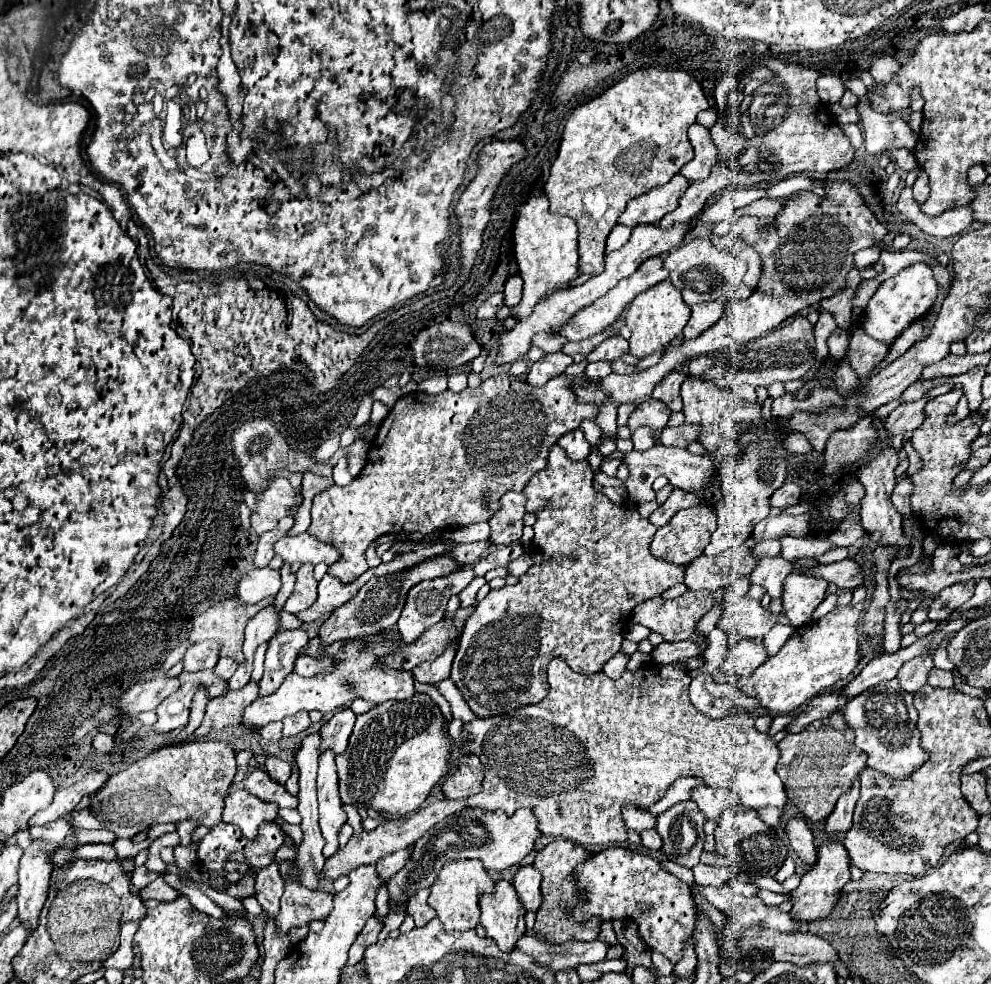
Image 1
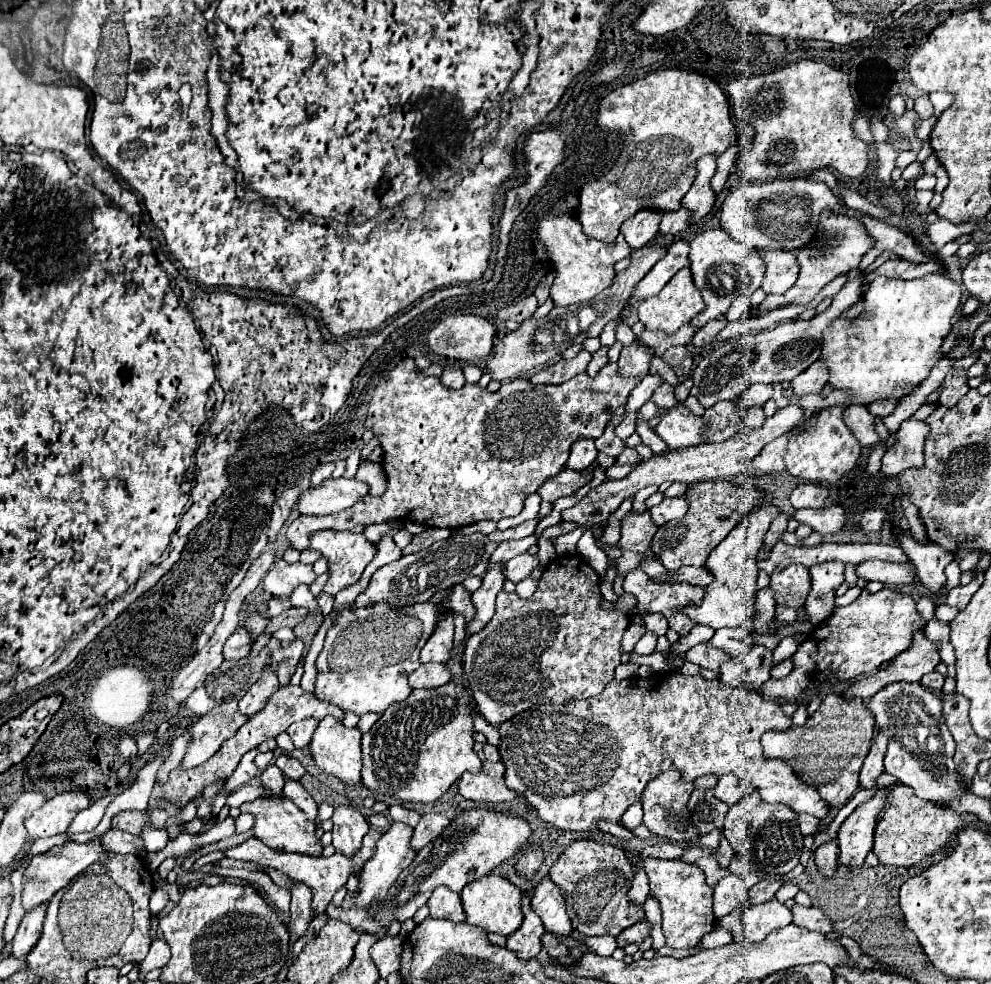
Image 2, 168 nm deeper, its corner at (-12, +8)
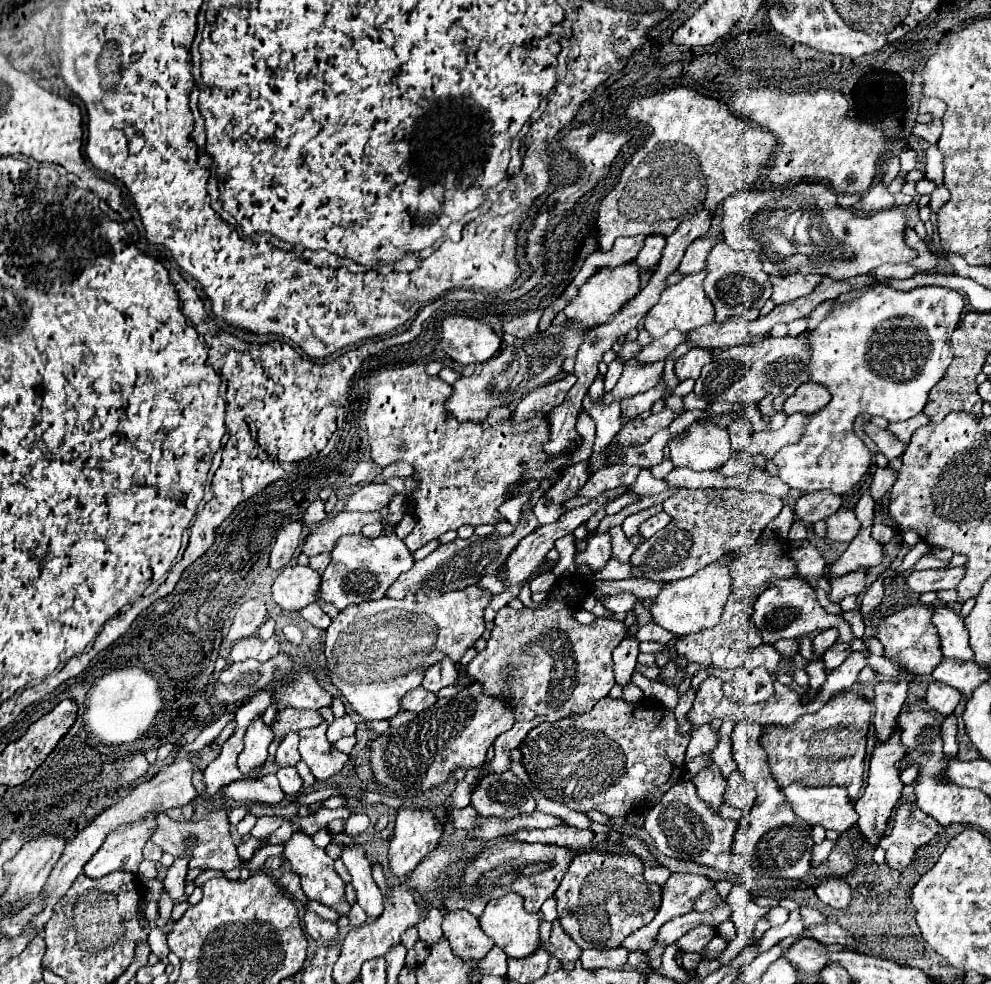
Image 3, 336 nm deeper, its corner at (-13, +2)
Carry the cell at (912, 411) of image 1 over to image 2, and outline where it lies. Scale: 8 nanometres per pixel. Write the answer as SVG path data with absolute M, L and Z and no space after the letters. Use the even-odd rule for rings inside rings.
M907 418L901 422L899 430L893 434L895 444L887 448L883 456L881 472L885 476L897 476L907 468L921 468L923 466L923 440L929 432L925 420Z

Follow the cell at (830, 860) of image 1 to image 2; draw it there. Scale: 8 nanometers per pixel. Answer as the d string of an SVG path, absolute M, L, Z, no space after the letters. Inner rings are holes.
M877 790L871 800L857 806L841 824L837 832L839 844L839 864L845 866L861 866L865 862L867 852L873 844L875 820L881 808L885 806L885 790Z

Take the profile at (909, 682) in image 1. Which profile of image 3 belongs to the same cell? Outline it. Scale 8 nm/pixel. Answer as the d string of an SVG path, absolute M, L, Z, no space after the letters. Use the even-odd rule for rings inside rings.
M932 682L928 686L928 694L926 694L926 702L942 716L948 716L954 712L954 708L958 706L962 694L952 688L952 686L944 686L942 682Z

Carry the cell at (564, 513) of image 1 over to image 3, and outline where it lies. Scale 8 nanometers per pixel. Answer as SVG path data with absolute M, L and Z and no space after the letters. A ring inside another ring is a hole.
M572 574L560 578L550 590L546 608L512 610L510 606L504 606L498 610L492 638L488 640L486 650L468 664L468 674L482 684L488 694L516 702L516 724L496 738L496 754L478 772L472 788L488 774L506 772L512 762L510 752L522 744L532 728L542 722L558 722L572 714L590 712L614 686L612 650L624 638L624 622L598 618L588 626L578 624L574 612L584 602L586 590L586 582Z

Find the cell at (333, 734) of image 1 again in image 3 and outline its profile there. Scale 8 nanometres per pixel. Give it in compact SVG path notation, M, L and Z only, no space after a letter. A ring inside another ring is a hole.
M326 722L316 728L300 730L300 754L318 782L324 782L338 774L348 762L348 754L342 754L326 740Z

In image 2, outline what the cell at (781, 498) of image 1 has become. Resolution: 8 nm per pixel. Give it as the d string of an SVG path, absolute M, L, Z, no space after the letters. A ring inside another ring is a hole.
M801 482L791 492L791 504L793 508L823 508L827 504L829 488L817 482Z

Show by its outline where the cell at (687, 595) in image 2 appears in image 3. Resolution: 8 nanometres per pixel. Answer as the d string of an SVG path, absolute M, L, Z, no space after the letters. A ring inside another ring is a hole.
M611 558L602 570L593 572L594 579L623 580L631 576L630 565L621 563L614 558Z

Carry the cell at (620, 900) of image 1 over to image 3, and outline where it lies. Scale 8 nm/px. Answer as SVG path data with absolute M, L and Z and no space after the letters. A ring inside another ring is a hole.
M696 926L690 932L686 932L680 940L678 946L686 952L702 952L702 948L716 936L716 930L710 926Z

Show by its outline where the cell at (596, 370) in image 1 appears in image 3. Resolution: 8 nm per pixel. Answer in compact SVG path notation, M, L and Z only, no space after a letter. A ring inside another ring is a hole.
M670 330L664 338L650 342L648 346L644 346L638 354L636 360L638 362L656 362L656 360L666 360L668 354L686 340L686 332L680 330Z

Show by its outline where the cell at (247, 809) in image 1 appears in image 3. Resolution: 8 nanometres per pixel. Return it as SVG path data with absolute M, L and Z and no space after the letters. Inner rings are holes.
M296 832L296 834L290 838L290 842L284 844L284 858L290 862L292 870L300 876L300 880L302 880L302 890L304 890L304 894L306 894L310 900L316 900L316 902L320 902L320 904L332 908L332 910L338 912L340 916L348 916L350 904L348 904L346 898L344 898L344 886L346 886L346 884L344 884L344 880L334 872L334 860L328 858L328 854L326 854L322 848L314 846L314 842L312 842L312 838L310 838L308 834Z

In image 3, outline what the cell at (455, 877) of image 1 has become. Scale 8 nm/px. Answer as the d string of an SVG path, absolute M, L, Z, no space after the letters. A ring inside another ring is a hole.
M508 894L502 896L496 904L488 904L482 918L480 926L482 930L494 938L496 946L502 948L510 958L526 958L534 954L540 948L540 922L544 920L542 912L526 912L524 910L524 898L518 894Z

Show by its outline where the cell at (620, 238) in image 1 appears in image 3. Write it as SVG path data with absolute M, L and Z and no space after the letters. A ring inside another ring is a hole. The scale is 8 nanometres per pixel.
M632 262L616 268L616 270L600 270L598 274L592 276L592 280L588 280L582 288L576 300L572 300L566 306L566 316L580 322L586 328L594 328L600 326L604 322L608 322L608 318L612 314L616 314L628 300L632 300L636 294L640 292L640 276L636 266L632 266Z

